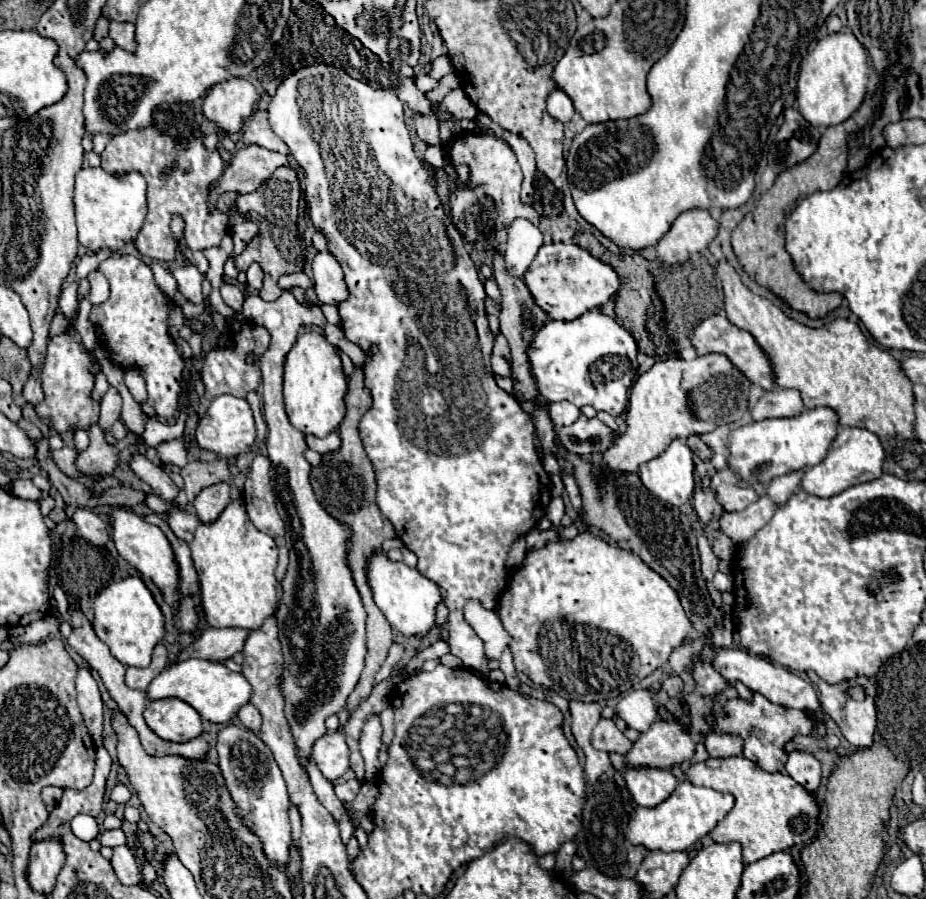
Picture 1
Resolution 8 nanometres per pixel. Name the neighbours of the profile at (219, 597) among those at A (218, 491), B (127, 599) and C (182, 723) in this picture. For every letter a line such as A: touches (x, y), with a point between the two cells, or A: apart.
A: touches (218, 514)
B: apart
C: apart

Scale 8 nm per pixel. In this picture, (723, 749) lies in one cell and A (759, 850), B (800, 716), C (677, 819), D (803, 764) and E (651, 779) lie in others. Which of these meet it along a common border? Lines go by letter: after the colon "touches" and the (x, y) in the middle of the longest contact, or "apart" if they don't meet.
A: touches (725, 757)
B: touches (731, 735)
C: apart
D: apart
E: apart

